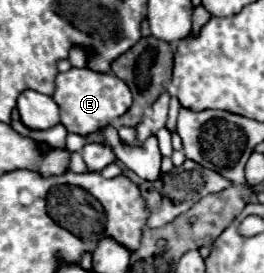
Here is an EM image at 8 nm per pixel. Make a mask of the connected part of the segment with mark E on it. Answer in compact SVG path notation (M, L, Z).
M75 67L57 75L53 99L59 105L61 123L67 127L69 133L77 135L97 133L113 119L121 117L133 103L131 89L127 87L125 81L121 81L113 73L97 73L93 69L75 69Z

